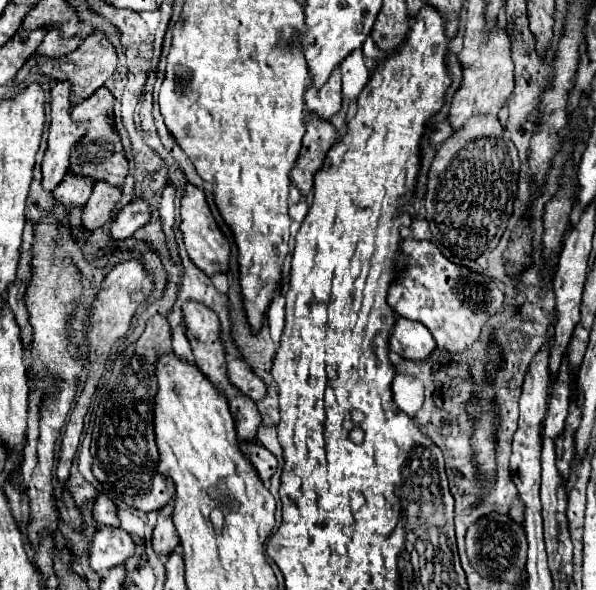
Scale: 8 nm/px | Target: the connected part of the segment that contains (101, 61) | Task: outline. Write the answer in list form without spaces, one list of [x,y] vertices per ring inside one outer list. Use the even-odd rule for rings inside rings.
[[[96,29],[94,33],[90,33],[90,35],[82,41],[82,45],[80,45],[76,51],[72,51],[72,53],[68,55],[68,59],[74,63],[74,71],[60,71],[58,59],[54,59],[54,57],[32,55],[32,57],[24,63],[24,67],[18,71],[16,79],[22,81],[34,67],[40,67],[40,69],[42,69],[48,77],[52,77],[52,79],[58,79],[58,81],[70,81],[70,83],[72,83],[72,93],[74,93],[72,101],[78,103],[78,101],[90,97],[98,87],[102,87],[104,81],[106,81],[106,79],[116,71],[116,67],[118,67],[118,53],[116,53],[112,41],[106,37],[106,33],[104,33],[102,29]],[[40,59],[48,59],[48,63],[42,63]]]

